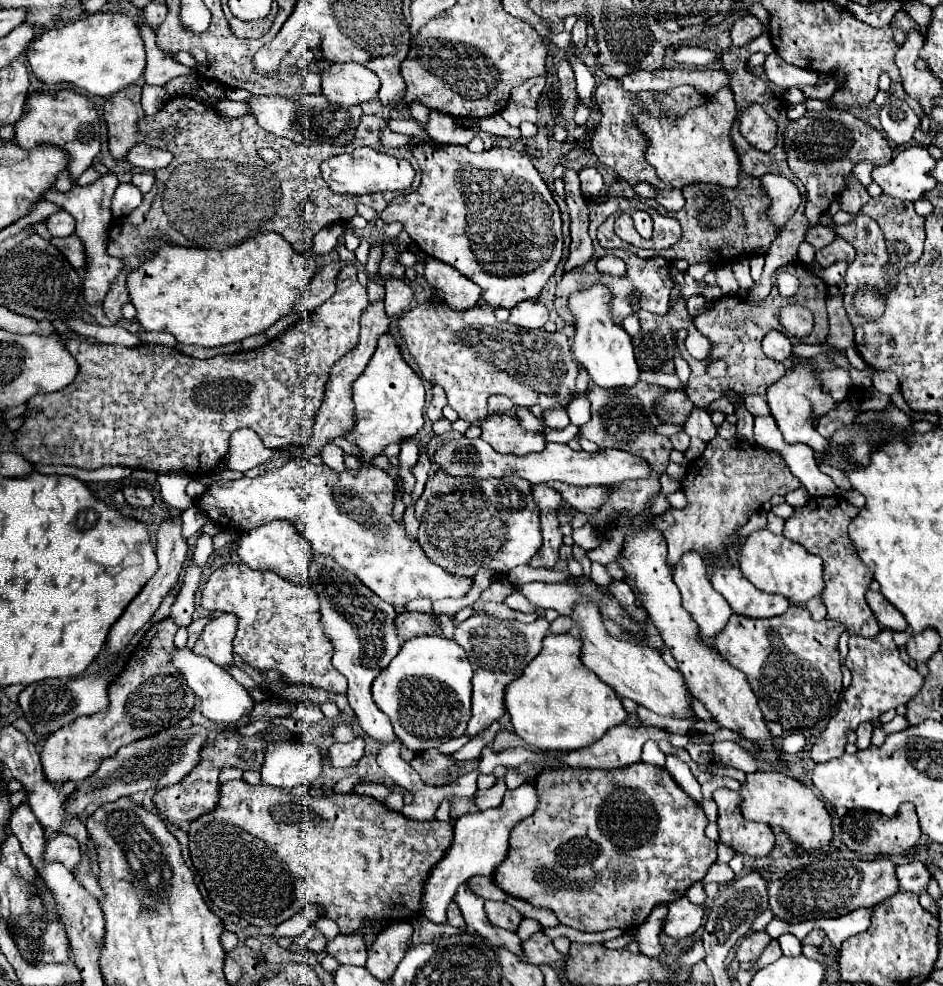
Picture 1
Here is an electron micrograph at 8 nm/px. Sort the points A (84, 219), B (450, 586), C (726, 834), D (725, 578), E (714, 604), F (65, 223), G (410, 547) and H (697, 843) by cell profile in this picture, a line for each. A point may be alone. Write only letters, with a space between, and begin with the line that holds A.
A
B G
C
D
E
F
H

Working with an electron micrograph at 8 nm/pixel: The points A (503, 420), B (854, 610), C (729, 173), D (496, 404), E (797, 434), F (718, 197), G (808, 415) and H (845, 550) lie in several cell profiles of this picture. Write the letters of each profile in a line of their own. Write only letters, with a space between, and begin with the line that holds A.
A
B H
C
D
E G
F

